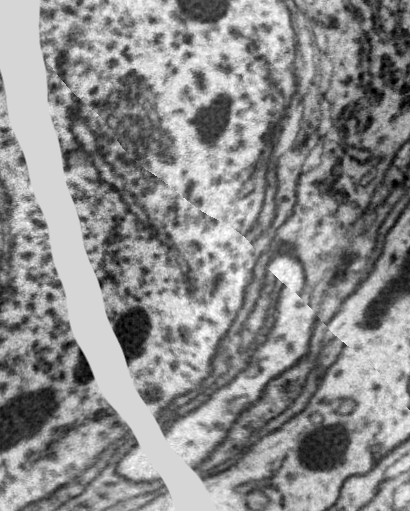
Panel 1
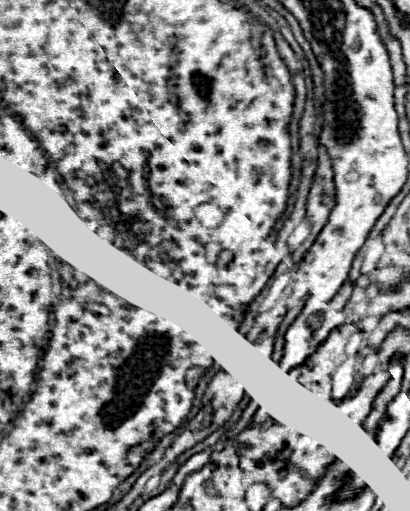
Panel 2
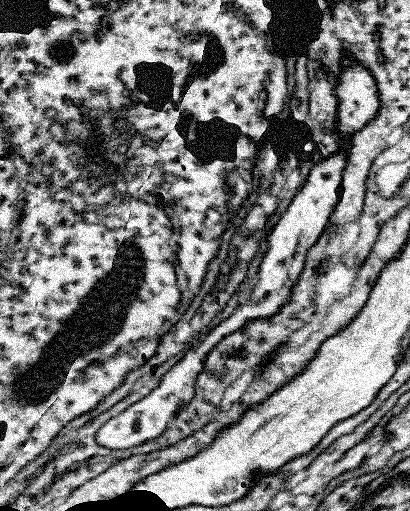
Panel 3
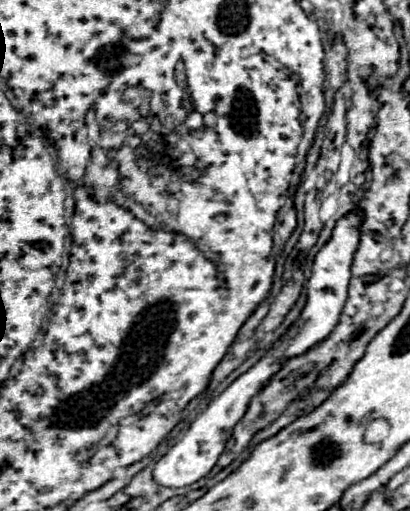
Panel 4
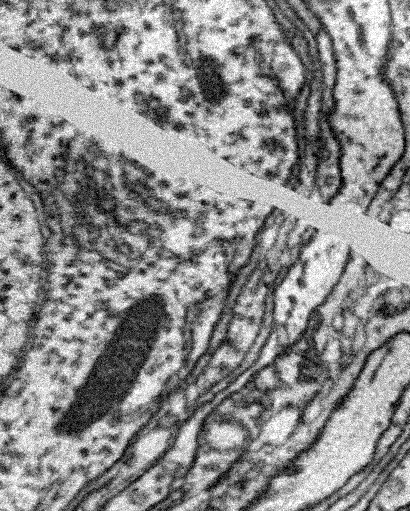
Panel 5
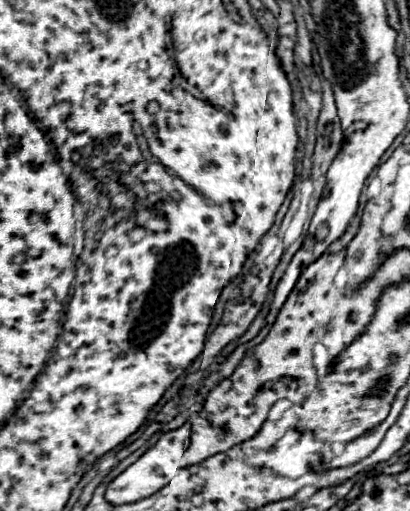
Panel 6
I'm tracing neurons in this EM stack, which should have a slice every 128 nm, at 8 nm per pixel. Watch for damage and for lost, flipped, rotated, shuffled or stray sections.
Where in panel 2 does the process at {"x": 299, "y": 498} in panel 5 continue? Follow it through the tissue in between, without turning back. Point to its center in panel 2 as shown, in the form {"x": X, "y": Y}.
{"x": 400, "y": 412}

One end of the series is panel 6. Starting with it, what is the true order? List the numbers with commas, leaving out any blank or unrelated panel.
6, 2, 5, 3, 4, 1

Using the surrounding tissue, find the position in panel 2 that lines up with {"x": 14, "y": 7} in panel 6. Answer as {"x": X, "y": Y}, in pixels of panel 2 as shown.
{"x": 23, "y": 43}

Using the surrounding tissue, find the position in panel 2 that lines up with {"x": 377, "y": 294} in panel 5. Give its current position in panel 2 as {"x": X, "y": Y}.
{"x": 392, "y": 280}

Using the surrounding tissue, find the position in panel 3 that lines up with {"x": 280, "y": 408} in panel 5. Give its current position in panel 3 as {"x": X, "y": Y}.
{"x": 263, "y": 356}

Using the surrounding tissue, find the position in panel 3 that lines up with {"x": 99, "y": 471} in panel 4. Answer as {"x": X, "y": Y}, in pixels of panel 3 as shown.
{"x": 48, "y": 429}

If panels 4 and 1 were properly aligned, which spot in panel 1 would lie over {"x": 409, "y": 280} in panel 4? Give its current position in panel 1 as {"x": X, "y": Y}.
{"x": 367, "y": 262}

